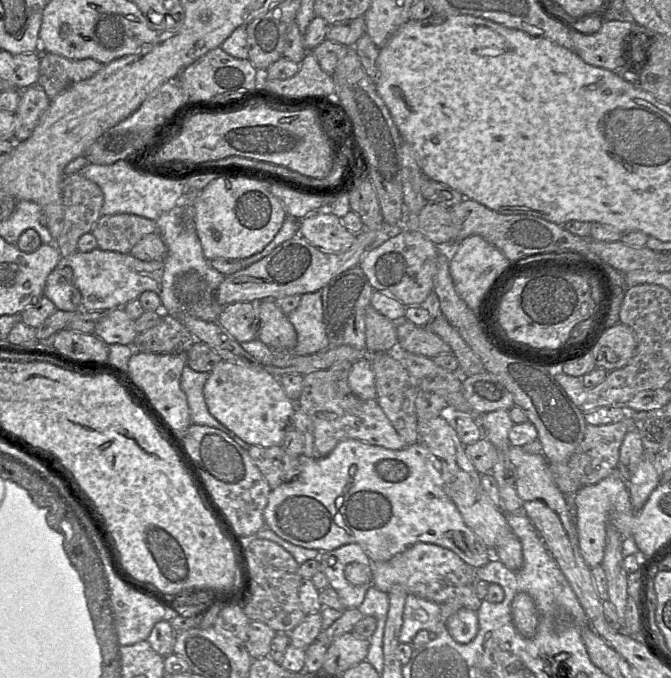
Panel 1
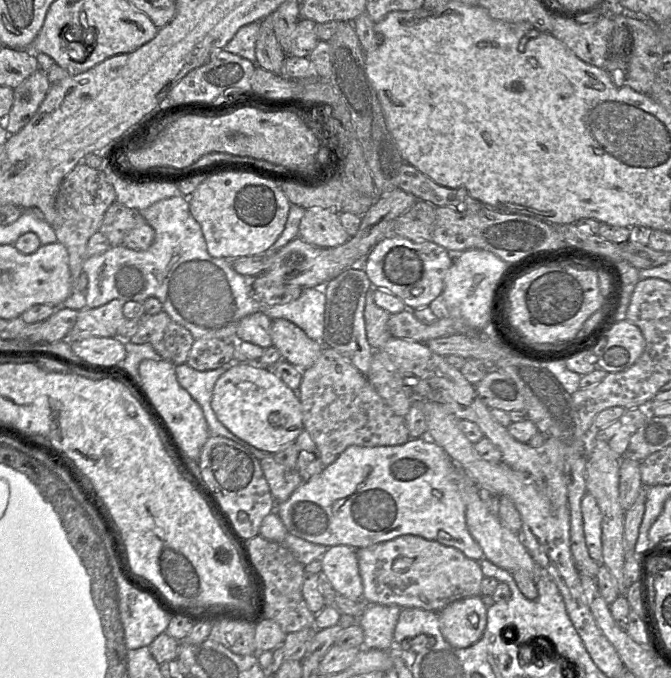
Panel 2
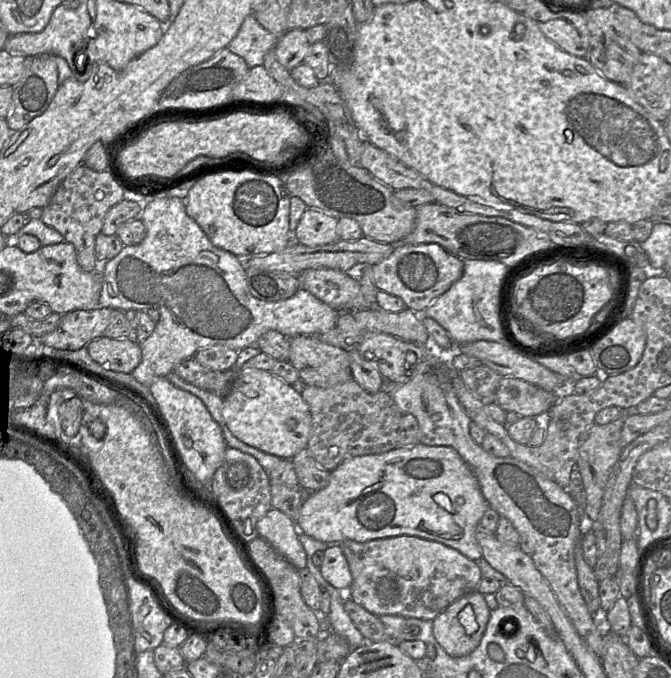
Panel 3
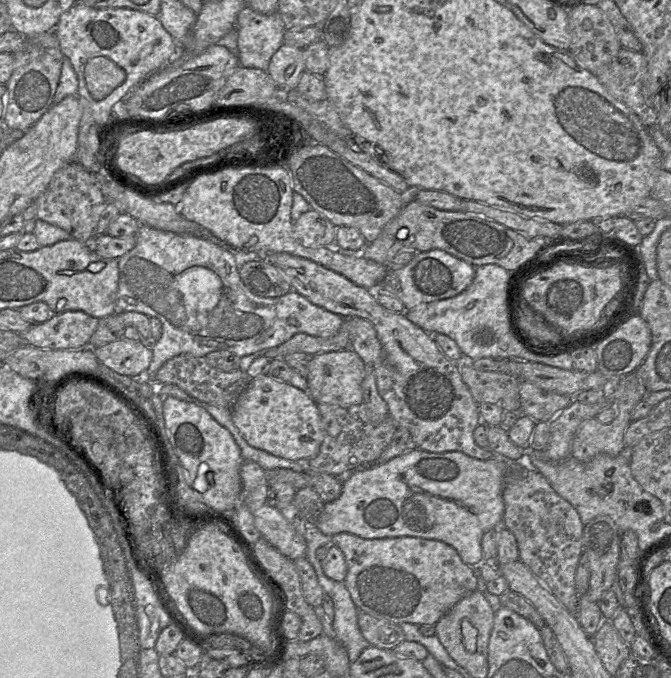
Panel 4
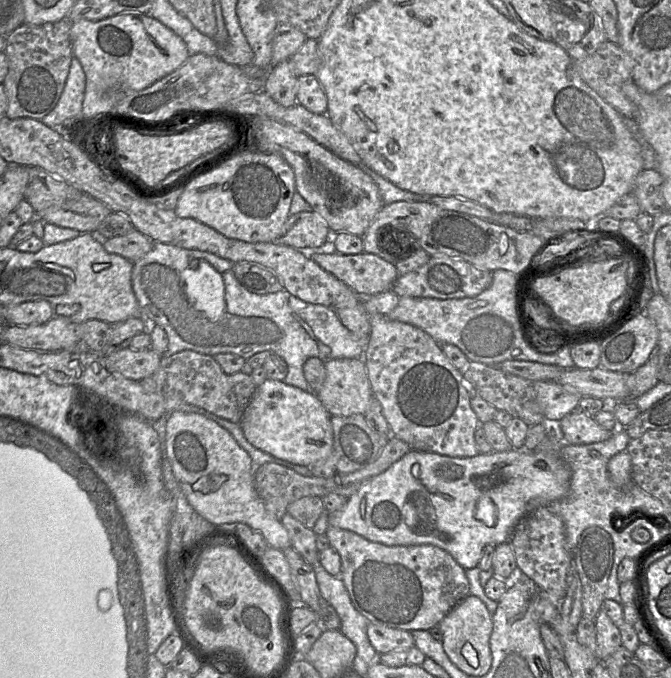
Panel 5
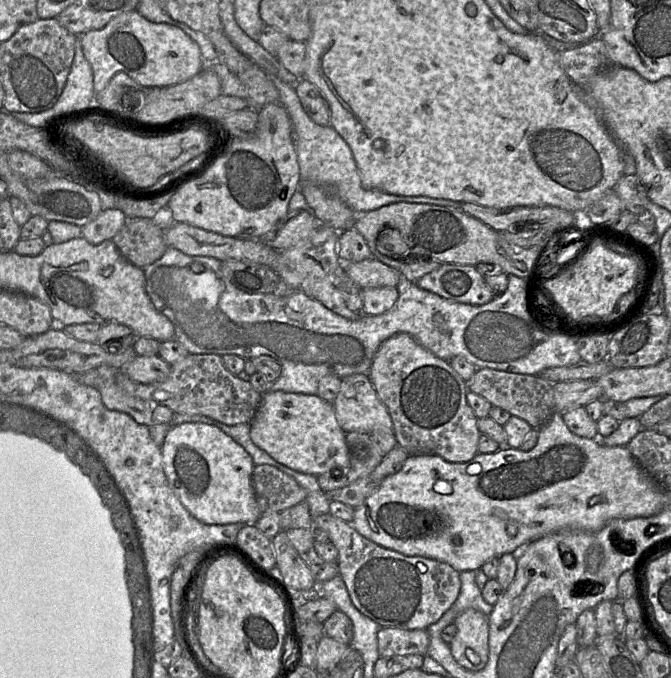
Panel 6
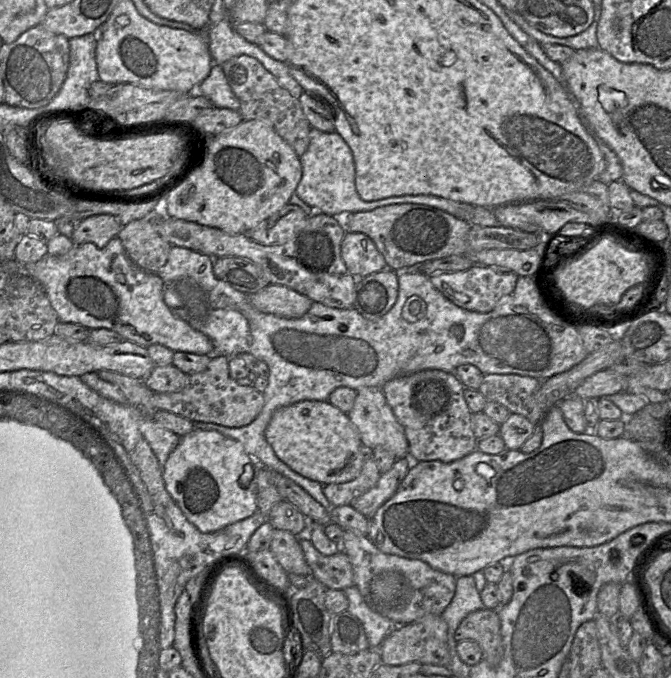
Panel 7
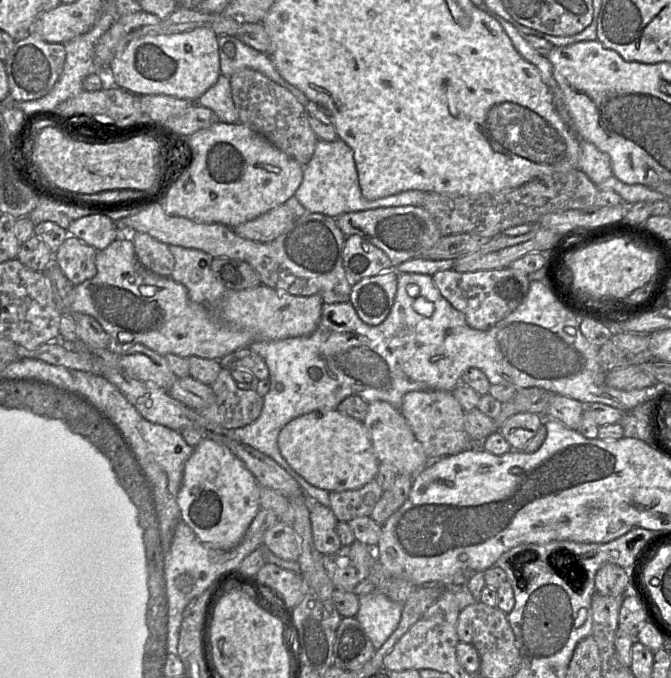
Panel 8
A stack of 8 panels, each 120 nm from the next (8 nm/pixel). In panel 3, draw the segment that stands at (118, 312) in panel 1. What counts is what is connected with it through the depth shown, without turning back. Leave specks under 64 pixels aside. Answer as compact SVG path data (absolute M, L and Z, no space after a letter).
M113 309L74 310L61 315L57 328L40 338L42 346L58 350L79 350L103 336Z

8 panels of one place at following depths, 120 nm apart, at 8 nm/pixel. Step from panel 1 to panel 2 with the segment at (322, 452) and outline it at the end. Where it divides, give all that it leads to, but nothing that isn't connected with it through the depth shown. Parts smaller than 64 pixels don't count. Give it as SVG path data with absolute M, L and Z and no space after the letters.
M324 346L318 360L302 371L298 393L303 427L314 441L324 468L351 445L397 446L410 439L405 418L396 415L367 377L333 348Z

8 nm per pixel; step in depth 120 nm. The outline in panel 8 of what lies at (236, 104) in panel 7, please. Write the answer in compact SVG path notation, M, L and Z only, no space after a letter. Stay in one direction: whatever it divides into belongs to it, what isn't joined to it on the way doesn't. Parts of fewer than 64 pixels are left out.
M220 74L217 82L210 87L197 102L209 108L220 122L235 124L239 122L239 114L234 105L229 78Z

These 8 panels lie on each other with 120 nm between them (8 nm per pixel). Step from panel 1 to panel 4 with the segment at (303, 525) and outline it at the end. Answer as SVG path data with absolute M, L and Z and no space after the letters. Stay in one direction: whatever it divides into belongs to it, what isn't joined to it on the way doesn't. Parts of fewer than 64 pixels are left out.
M414 448L398 457L391 459L384 464L372 464L367 467L353 471L343 477L342 493L338 499L333 502L326 503L320 513L316 527L327 536L334 536L339 533L350 533L359 536L363 539L379 539L379 538L394 538L394 537L415 537L431 540L438 540L452 546L459 554L463 563L470 567L479 566L483 560L483 550L481 540L483 535L494 528L503 526L503 518L505 505L502 497L503 481L505 477L506 463L496 460L479 460L465 455L459 451L432 453L418 448Z

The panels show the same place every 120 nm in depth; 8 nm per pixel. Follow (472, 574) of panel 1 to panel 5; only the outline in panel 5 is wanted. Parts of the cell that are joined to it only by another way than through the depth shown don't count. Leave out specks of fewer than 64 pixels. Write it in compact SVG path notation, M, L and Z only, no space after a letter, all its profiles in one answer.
M332 526L326 536L340 555L340 578L353 606L370 623L406 631L429 631L470 595L466 570L437 546L386 546Z

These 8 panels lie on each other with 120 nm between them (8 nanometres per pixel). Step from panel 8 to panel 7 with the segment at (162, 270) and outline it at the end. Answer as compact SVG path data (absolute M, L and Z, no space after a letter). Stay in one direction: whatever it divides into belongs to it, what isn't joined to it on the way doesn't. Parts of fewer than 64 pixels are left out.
M151 219L129 222L117 237L128 257L139 268L157 273L166 264L172 245L154 229Z

